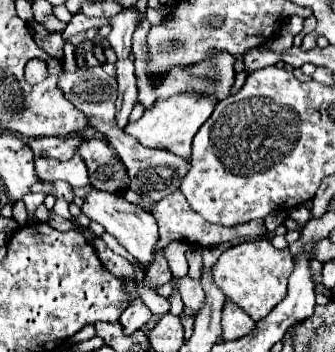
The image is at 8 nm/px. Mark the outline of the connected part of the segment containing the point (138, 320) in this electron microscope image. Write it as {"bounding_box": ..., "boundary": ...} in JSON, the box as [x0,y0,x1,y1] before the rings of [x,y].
{"bounding_box":[120,279,152,335],"boundary":[[[126,279],[126,291],[132,293],[132,299],[130,299],[130,307],[120,317],[120,325],[124,329],[124,335],[132,335],[134,331],[142,329],[150,321],[152,313],[142,303],[142,299],[138,295],[138,287],[136,287],[136,283],[132,279]]]}

